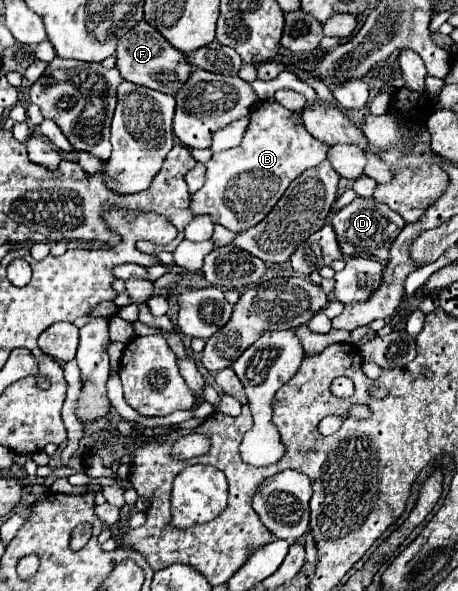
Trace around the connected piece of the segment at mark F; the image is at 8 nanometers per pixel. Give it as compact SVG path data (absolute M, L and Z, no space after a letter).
M144 20L136 28L132 28L126 36L120 38L116 58L118 58L116 66L120 68L120 74L124 76L124 80L146 88L154 88L172 96L178 92L180 86L184 86L184 82L192 72L192 64L188 62L188 58L180 50L170 46L170 42L166 42L166 38Z

